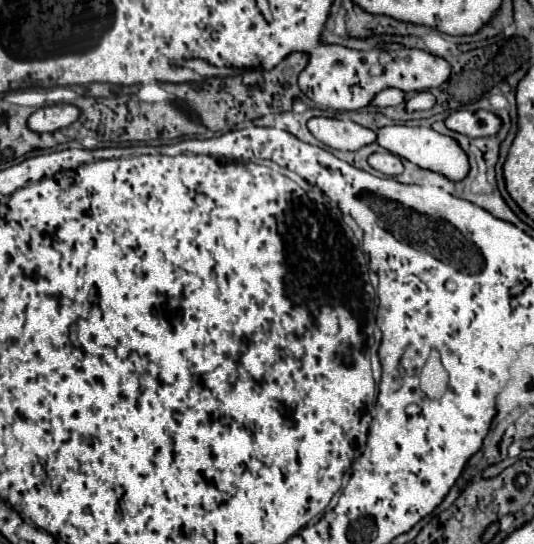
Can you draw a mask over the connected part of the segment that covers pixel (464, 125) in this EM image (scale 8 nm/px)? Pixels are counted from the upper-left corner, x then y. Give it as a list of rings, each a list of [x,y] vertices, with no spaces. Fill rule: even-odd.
[[[459,110],[459,112],[453,112],[445,120],[445,124],[447,128],[471,138],[495,136],[501,130],[501,118],[489,110],[477,110],[477,112]]]

